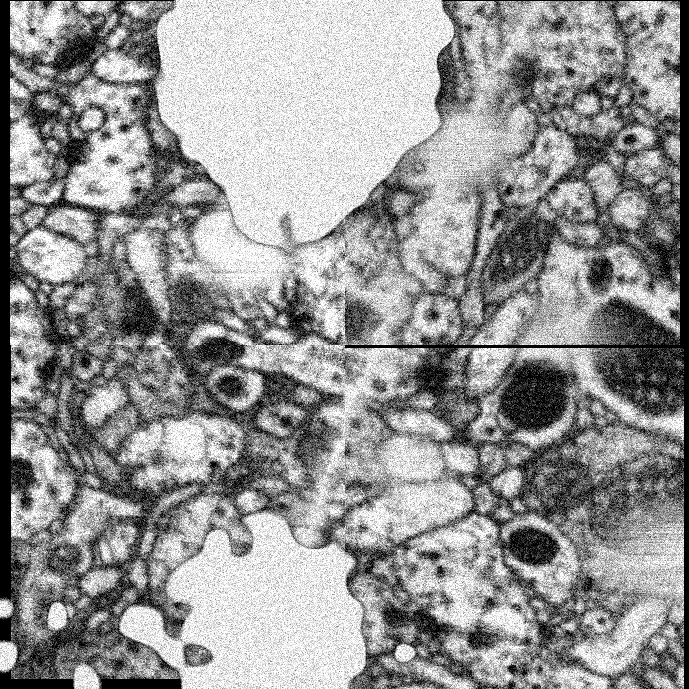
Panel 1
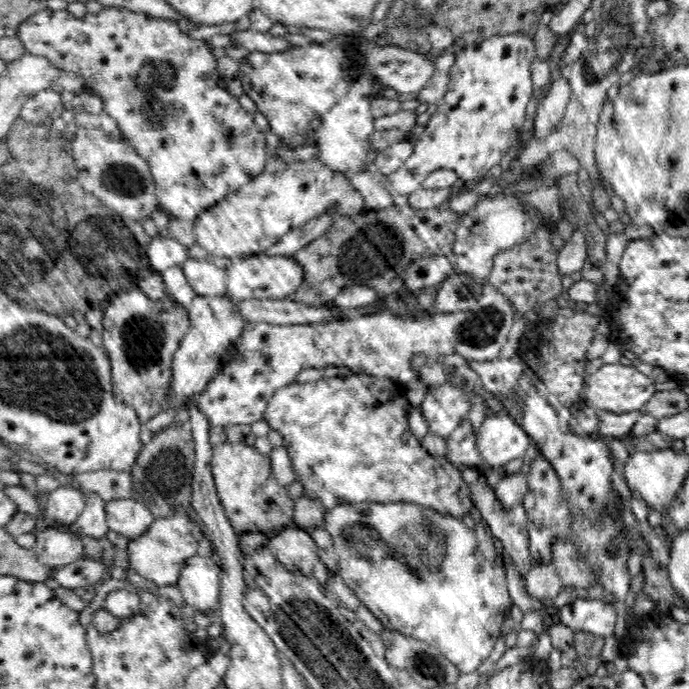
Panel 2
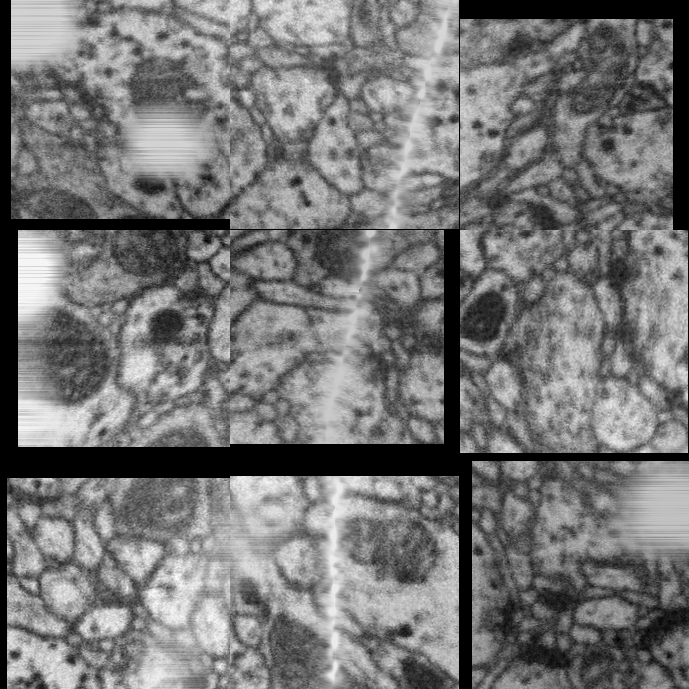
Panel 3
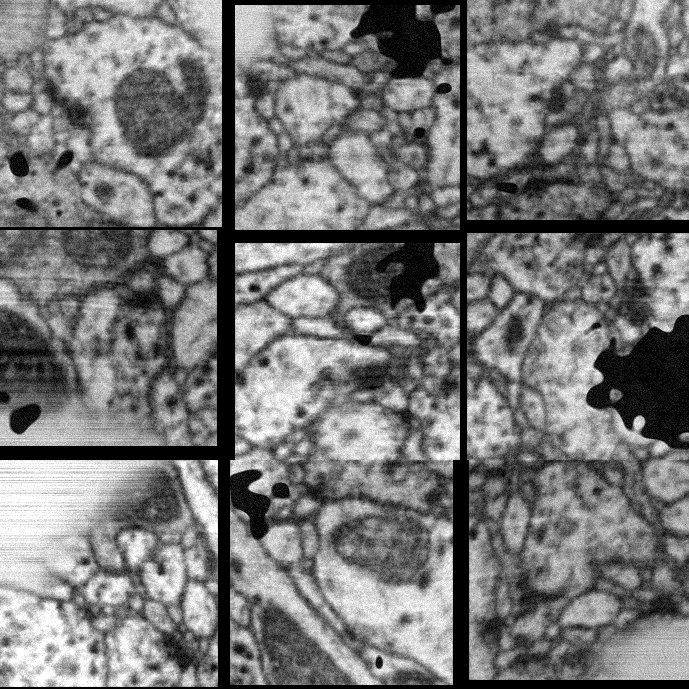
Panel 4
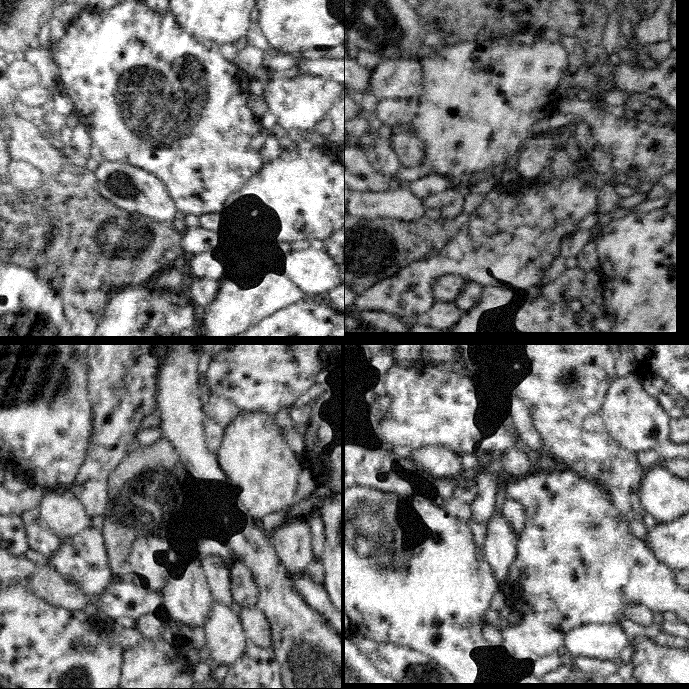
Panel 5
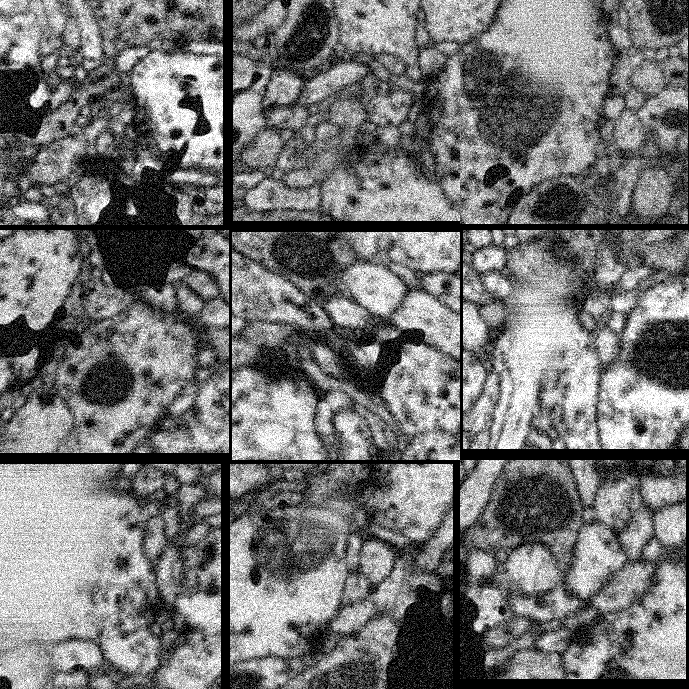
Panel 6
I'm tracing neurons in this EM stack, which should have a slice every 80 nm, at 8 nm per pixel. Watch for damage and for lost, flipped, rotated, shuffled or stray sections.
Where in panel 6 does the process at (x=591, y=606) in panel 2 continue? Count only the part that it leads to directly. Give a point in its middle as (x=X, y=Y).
(x=79, y=655)

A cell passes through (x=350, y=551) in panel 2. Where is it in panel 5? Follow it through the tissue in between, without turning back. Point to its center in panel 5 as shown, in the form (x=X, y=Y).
(x=439, y=610)

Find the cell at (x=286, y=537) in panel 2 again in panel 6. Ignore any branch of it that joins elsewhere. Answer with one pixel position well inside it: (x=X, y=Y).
(x=376, y=560)

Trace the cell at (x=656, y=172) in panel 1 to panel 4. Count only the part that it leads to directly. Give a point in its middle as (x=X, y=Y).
(x=70, y=558)

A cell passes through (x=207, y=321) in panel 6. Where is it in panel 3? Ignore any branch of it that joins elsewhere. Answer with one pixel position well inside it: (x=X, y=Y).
(x=439, y=280)

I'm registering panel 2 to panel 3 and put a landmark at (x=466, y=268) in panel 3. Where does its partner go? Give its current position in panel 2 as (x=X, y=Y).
(x=473, y=285)

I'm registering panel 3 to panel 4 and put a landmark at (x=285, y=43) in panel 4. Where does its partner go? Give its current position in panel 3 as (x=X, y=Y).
(x=270, y=44)

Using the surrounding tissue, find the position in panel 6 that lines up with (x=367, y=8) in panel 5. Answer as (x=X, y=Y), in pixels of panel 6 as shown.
(x=318, y=11)

